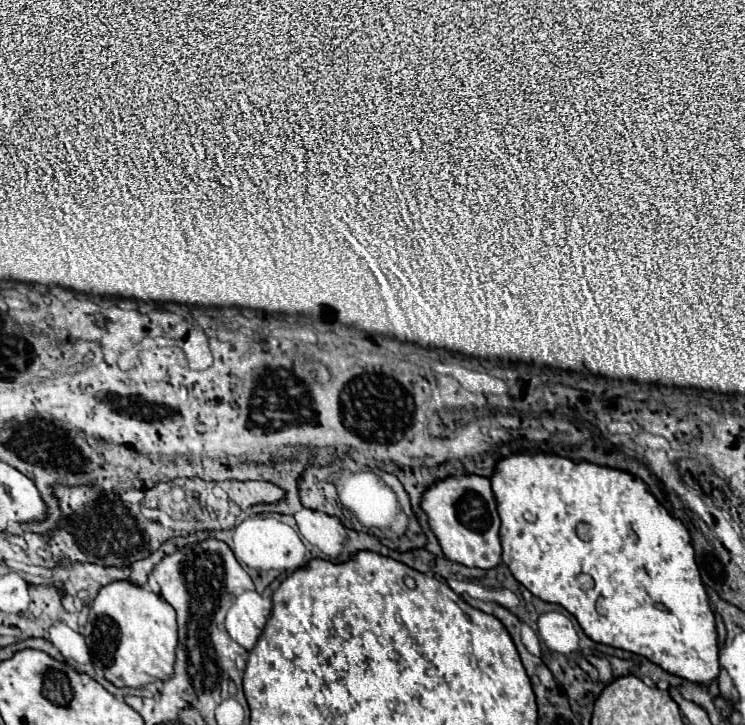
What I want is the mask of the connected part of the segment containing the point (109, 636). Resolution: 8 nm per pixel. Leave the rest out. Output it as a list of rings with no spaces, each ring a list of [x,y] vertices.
[[[129,582],[105,586],[89,606],[89,622],[81,630],[93,664],[99,664],[105,678],[117,688],[141,688],[151,682],[173,678],[177,622],[175,610],[151,590]]]

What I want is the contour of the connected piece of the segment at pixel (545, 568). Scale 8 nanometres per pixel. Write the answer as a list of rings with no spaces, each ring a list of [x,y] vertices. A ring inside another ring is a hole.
[[[519,454],[499,460],[495,474],[490,478],[493,494],[497,498],[497,510],[501,516],[501,542],[503,542],[503,562],[513,572],[515,580],[521,582],[533,596],[563,606],[569,614],[573,614],[579,622],[579,626],[585,630],[585,634],[601,644],[623,648],[627,652],[645,656],[647,660],[659,664],[669,674],[675,674],[679,678],[685,678],[699,686],[711,686],[719,676],[719,648],[717,648],[717,632],[715,632],[715,618],[713,610],[709,608],[709,600],[705,594],[705,588],[699,578],[699,568],[695,564],[695,552],[691,546],[689,532],[685,526],[675,520],[649,492],[643,488],[643,484],[621,470],[601,468],[591,462],[573,462],[569,458],[561,458],[555,454]]]

